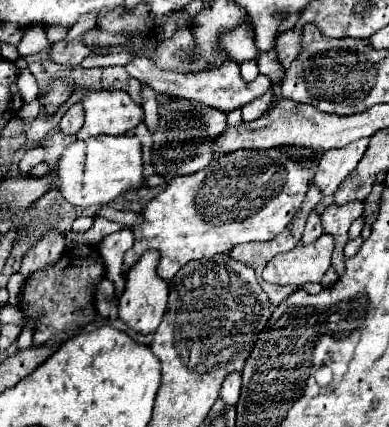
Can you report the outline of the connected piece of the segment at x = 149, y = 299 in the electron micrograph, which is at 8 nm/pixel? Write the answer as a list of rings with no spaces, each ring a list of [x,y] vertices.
[[[146,251],[126,273],[126,285],[124,293],[120,295],[120,319],[134,331],[140,333],[154,333],[166,313],[166,301],[168,301],[168,283],[158,277],[156,267],[158,267],[160,255],[156,251]]]

